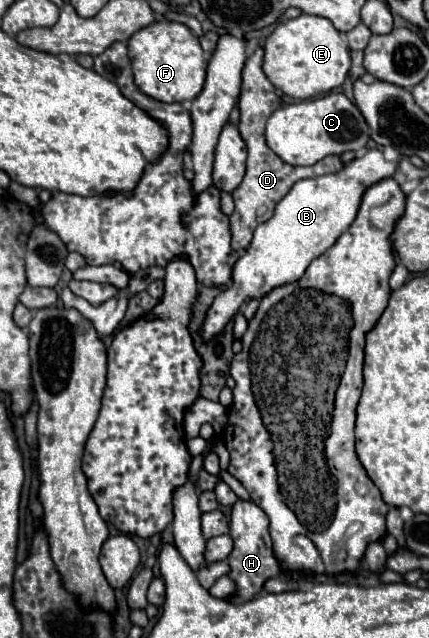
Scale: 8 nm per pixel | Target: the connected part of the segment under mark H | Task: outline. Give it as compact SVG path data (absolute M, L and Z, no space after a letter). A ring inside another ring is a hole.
M237 499L233 503L231 533L229 535L235 541L235 547L233 547L231 555L227 557L227 561L231 565L229 577L237 583L237 593L231 595L231 601L245 603L245 601L251 601L263 589L263 583L269 577L281 575L281 567L273 555L273 545L271 545L271 537L269 537L269 519L255 503L243 501L243 499Z

